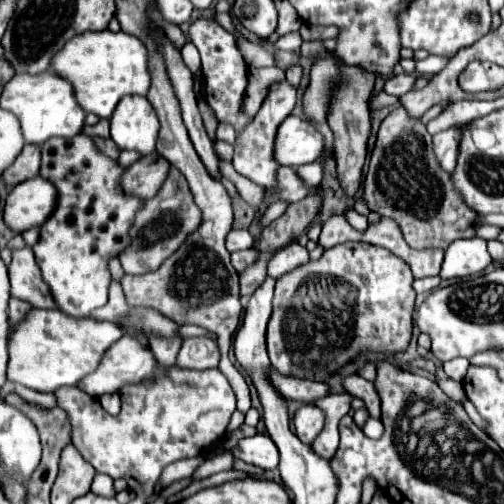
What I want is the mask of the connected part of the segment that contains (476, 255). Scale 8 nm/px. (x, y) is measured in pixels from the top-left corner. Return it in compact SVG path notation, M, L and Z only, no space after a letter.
M468 238L468 240L456 240L446 248L440 278L464 278L472 276L476 272L482 272L492 262L486 240L482 238Z

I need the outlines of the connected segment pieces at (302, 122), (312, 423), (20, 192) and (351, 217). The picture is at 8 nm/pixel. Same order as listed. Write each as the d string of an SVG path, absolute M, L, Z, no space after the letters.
M288 116L286 122L278 126L274 140L274 160L280 166L298 168L302 164L316 162L322 150L322 136L306 118Z
M304 404L296 416L294 416L294 424L296 424L296 434L304 444L312 444L312 440L316 438L316 434L322 430L324 426L324 414L318 406L314 404Z
M34 176L12 188L4 204L6 226L22 234L30 228L42 226L56 206L56 190L42 176Z
M348 208L346 212L344 212L344 216L346 216L346 220L356 228L356 230L366 230L366 226L368 226L368 220L366 220L366 216L362 216L362 214L358 214L354 208Z

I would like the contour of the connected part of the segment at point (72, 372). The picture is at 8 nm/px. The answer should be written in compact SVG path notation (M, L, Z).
M32 308L22 320L10 324L6 380L38 392L56 392L60 386L76 386L86 374L94 372L106 348L120 336L122 330L112 322L96 322L92 318L78 320L58 310Z

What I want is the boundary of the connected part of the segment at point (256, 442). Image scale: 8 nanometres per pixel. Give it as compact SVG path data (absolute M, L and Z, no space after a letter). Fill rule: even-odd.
M256 434L252 438L242 438L234 448L232 448L234 458L244 460L248 464L260 466L264 470L272 470L278 466L278 450L270 436Z

